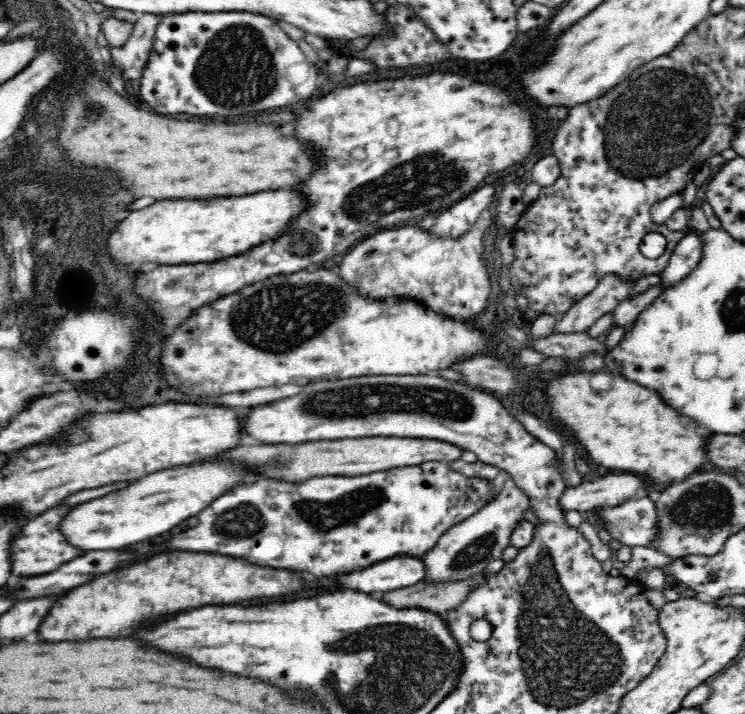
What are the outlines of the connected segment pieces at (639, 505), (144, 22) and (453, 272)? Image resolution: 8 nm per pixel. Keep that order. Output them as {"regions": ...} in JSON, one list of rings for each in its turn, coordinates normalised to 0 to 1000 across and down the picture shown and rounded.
{"regions":[[[[870,696],[855,700],[843,699],[826,710],[807,710],[804,720],[809,737],[820,745],[823,754],[843,762],[843,765],[877,765],[879,756],[885,755],[887,749],[882,735],[883,721],[881,707]]],[[[204,18],[187,20],[185,28],[177,36],[177,48],[172,50],[166,64],[161,67],[148,64],[134,34],[134,45],[129,50],[129,59],[136,66],[144,66],[149,73],[152,95],[156,99],[162,102],[165,95],[191,98],[196,92],[205,66],[209,38],[220,22],[220,20]]],[[[655,294],[647,297],[639,312],[623,329],[612,333],[591,332],[580,326],[570,310],[561,311],[561,317],[540,317],[537,321],[511,324],[499,332],[491,332],[489,339],[470,349],[470,353],[459,361],[455,385],[462,395],[478,402],[481,410],[494,413],[499,419],[548,417],[599,443],[631,445],[652,431],[659,412],[659,378],[655,377],[651,360],[650,336],[655,333],[658,319],[666,312]]]]}

